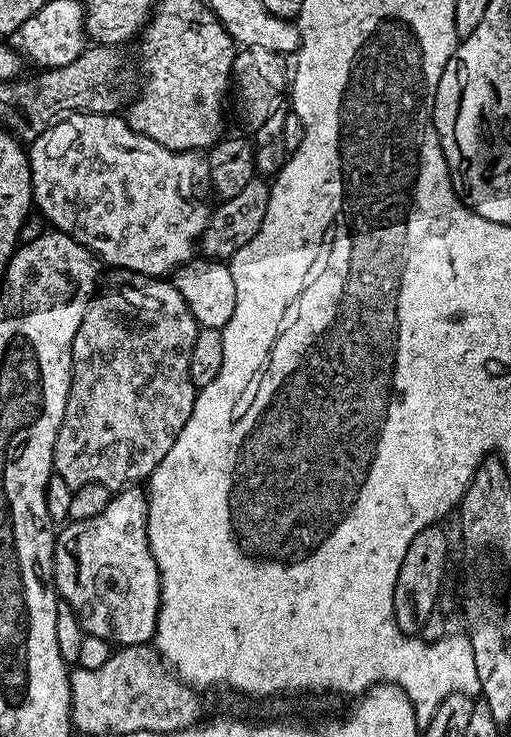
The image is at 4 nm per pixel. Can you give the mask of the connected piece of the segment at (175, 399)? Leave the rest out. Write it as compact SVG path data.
M112 270L103 277L92 297L86 314L82 318L82 326L78 326L78 334L74 334L72 343L72 385L66 398L66 410L62 414L62 422L58 426L58 434L54 442L54 458L52 466L55 475L60 476L73 490L87 484L101 484L113 490L123 490L129 486L139 485L147 481L154 469L170 454L170 446L174 446L174 438L182 434L182 426L186 426L186 418L190 418L190 410L194 410L194 402L198 389L192 385L190 378L190 354L201 330L195 318L190 314L186 302L171 282L171 279L159 276L147 276L141 272L125 272Z

